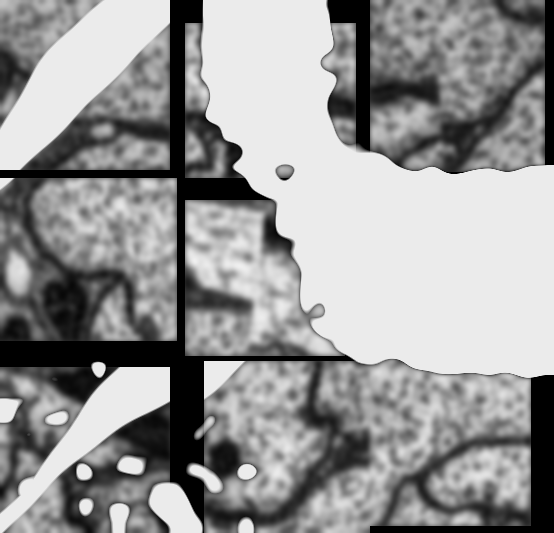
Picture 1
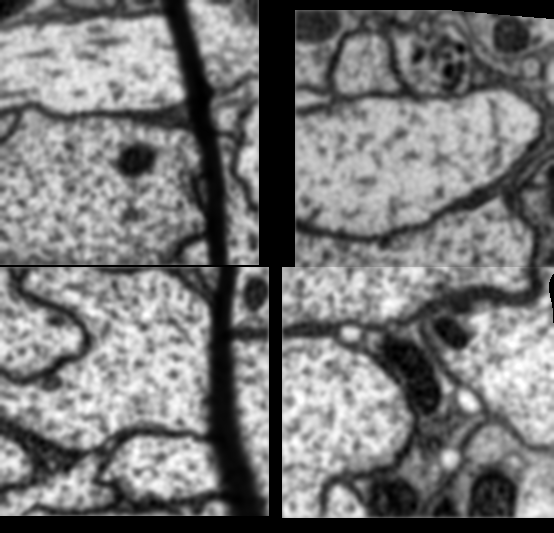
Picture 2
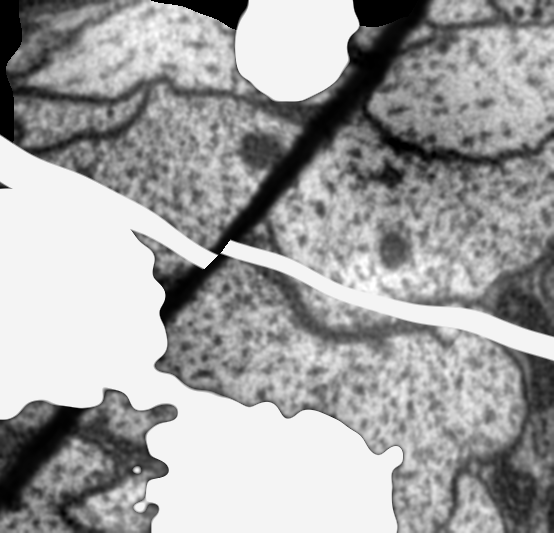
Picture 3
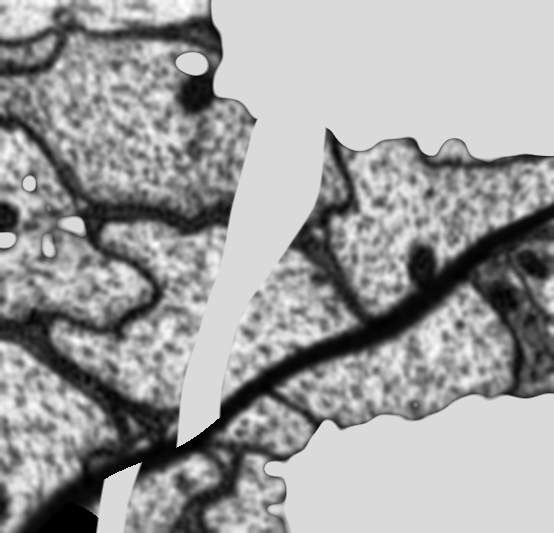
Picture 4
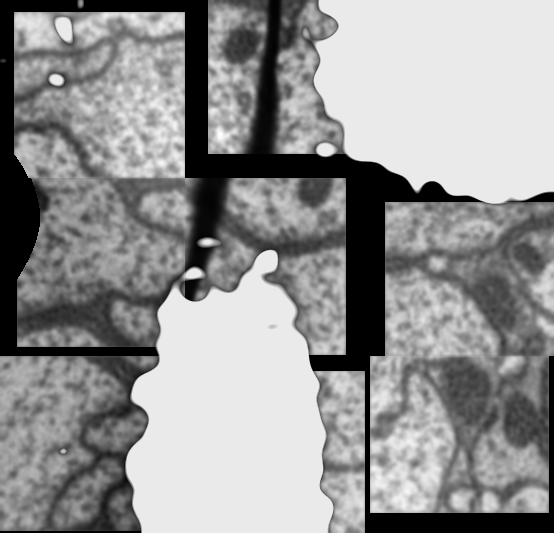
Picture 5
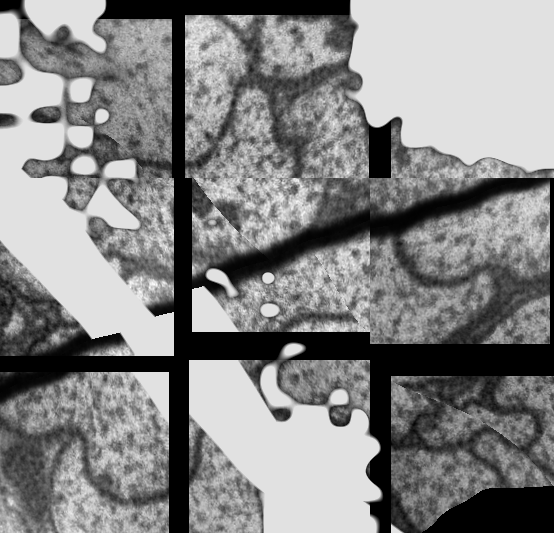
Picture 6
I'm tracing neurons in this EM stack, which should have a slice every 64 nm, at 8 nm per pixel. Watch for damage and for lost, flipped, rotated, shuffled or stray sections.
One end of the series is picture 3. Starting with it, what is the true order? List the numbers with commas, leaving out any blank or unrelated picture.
3, 2, 5, 4, 1, 6

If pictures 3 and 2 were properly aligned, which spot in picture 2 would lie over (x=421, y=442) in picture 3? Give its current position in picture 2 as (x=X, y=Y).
(x=286, y=449)

